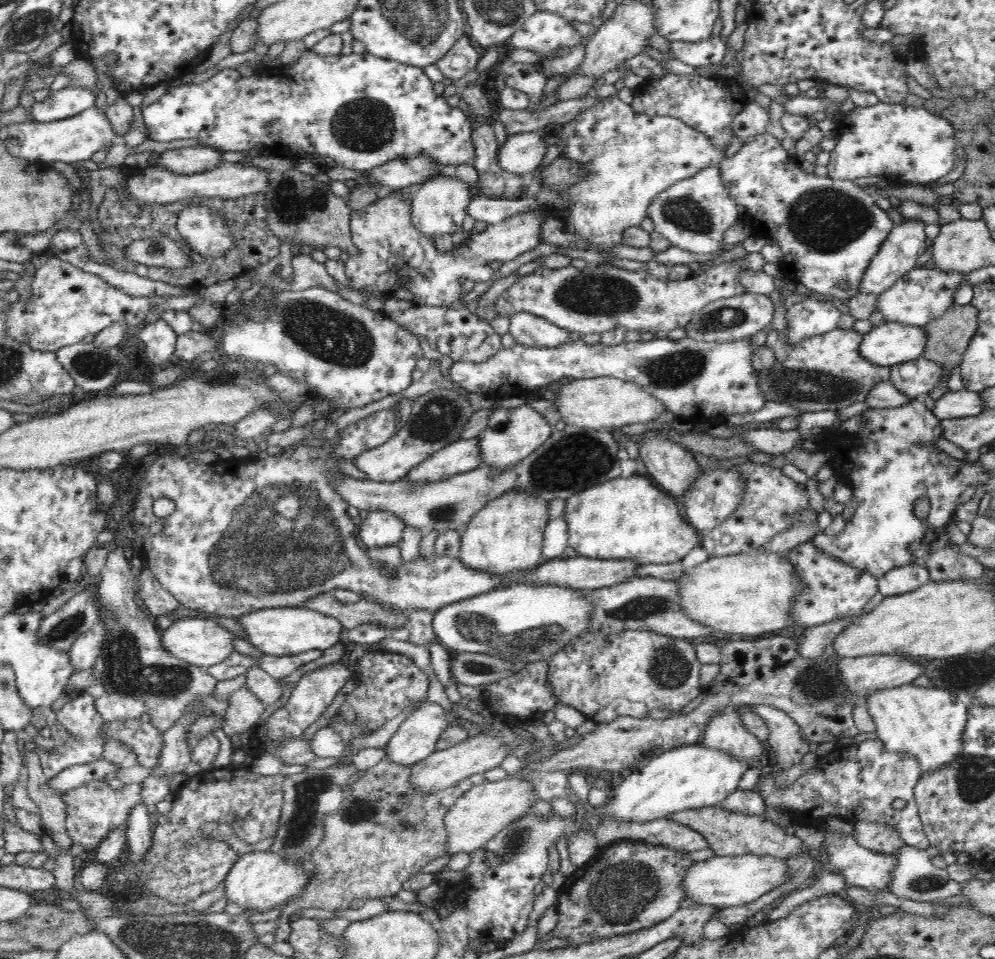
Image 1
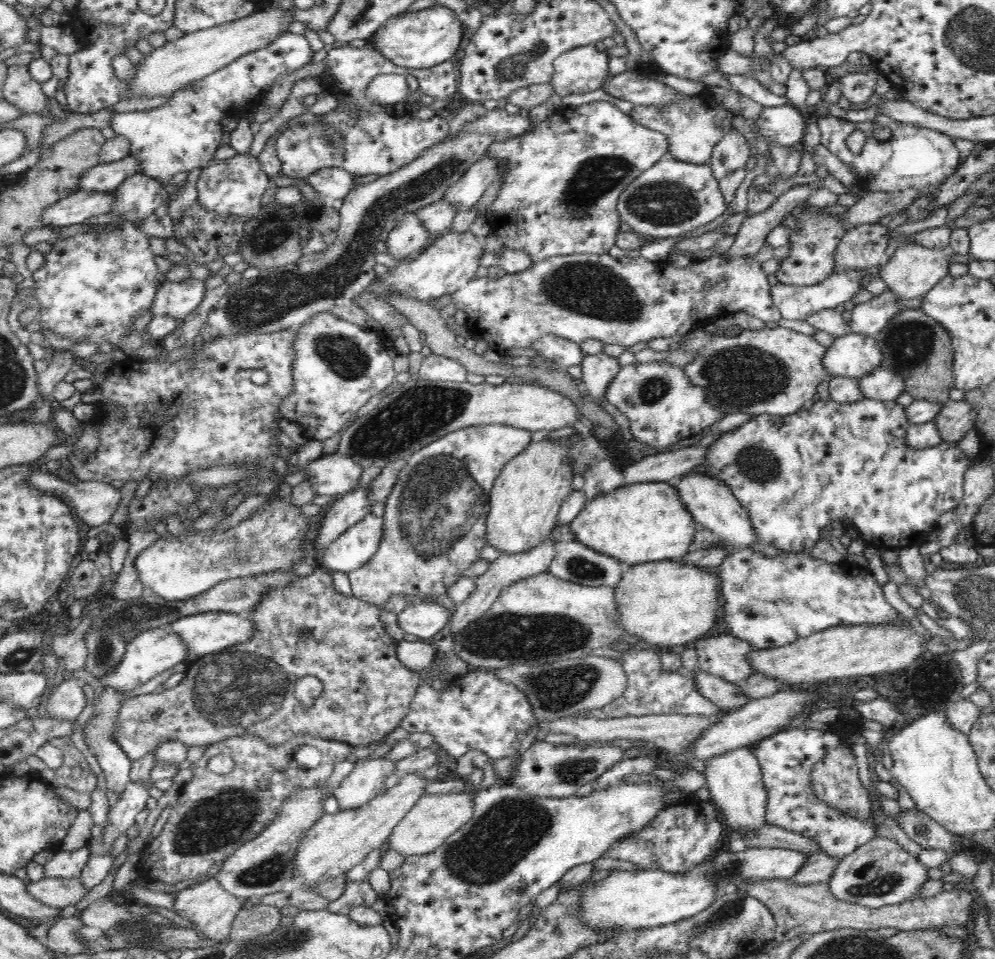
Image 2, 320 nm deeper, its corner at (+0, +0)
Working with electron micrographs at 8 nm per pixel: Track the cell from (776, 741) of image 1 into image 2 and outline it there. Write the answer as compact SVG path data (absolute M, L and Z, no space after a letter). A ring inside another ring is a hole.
M698 669L691 673L694 687L700 689L700 694L714 702L723 712L740 709L744 704L748 704L748 697L740 693L736 684Z

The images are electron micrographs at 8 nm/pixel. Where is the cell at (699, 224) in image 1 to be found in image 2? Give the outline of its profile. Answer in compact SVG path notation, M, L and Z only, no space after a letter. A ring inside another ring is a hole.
M668 156L658 160L647 171L641 172L620 193L618 215L622 223L630 225L633 232L651 236L654 240L680 236L716 220L727 209L718 181L709 164L682 163Z

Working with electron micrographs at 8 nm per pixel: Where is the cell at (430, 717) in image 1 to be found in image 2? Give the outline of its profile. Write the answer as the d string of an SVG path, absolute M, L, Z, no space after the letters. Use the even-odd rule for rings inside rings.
M378 757L357 763L333 792L339 810L354 810L370 802L384 788L384 781L395 772L395 762Z

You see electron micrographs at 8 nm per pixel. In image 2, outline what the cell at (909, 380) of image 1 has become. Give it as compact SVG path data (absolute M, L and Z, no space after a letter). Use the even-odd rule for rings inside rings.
M878 367L859 378L860 392L864 399L895 401L904 392L904 381L891 370Z

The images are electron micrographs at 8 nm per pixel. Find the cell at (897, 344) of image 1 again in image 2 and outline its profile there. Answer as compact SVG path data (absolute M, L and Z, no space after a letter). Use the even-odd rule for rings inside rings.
M847 332L835 338L824 356L824 368L831 376L860 378L878 368L882 353L873 336Z

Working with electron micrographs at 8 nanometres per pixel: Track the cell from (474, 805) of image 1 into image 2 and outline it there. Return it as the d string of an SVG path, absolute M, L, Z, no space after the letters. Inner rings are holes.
M466 793L426 794L413 804L404 818L392 829L387 841L388 846L404 857L428 854L444 844L448 836L452 836L472 818L473 808L473 798Z

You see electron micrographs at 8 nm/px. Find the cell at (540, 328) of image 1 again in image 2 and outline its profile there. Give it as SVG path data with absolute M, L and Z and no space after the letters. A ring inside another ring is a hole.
M546 334L540 342L534 342L530 348L538 350L538 356L544 357L564 368L580 366L585 358L579 343L553 334Z

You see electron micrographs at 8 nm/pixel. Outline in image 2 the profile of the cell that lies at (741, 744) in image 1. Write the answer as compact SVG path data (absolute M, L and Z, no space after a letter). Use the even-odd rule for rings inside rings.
M744 746L744 748L730 750L730 752L726 752L726 754L720 754L720 756L714 756L714 758L710 758L710 760L706 760L705 763L705 786L710 792L710 801L722 816L725 828L733 828L736 833L750 835L755 832L754 830L758 830L758 828L765 826L767 792L763 783L761 766L759 765L757 756L752 750L752 747Z

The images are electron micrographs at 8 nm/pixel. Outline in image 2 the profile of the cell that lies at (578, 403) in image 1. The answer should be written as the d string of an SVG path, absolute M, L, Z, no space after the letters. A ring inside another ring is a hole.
M413 377L383 398L369 414L355 418L342 433L337 454L349 456L363 468L384 468L390 462L408 458L413 452L446 436L449 432L470 426L503 424L522 430L556 430L573 426L582 416L578 407L559 392L534 383L480 384L422 380Z

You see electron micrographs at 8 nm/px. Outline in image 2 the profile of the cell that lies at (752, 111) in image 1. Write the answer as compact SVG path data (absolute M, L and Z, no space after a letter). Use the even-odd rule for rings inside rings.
M734 129L728 133L716 144L708 163L716 180L744 167L750 158L750 144L746 138Z

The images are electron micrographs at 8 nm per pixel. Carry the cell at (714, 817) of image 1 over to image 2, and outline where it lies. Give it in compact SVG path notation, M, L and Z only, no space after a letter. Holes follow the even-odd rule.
M788 878L772 880L754 880L740 884L738 890L757 898L765 904L775 916L777 927L775 941L790 940L794 935L813 935L819 932L833 931L839 928L855 928L863 931L876 931L879 928L896 928L898 931L936 929L942 926L964 926L970 920L970 904L977 897L975 890L953 889L942 891L936 896L916 898L880 908L868 908L861 904L842 902L830 894L827 882L814 884L796 884Z

